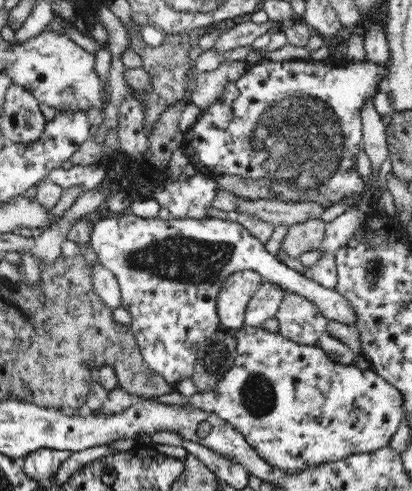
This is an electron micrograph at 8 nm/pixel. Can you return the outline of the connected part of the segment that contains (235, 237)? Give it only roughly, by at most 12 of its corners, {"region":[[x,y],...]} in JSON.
{"region":[[109,215],[89,243],[146,364],[192,377],[222,283],[255,271],[358,315],[235,221]]}

